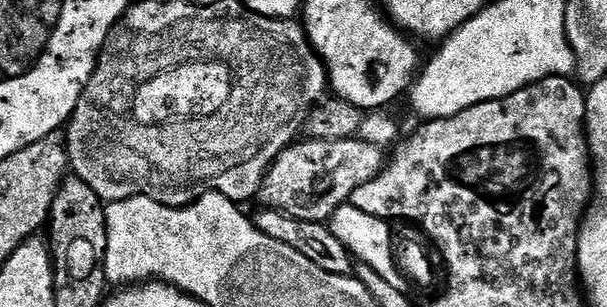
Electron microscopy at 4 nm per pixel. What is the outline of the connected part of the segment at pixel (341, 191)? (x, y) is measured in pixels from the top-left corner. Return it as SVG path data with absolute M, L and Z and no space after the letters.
M305 138L277 155L263 178L256 199L262 200L265 208L274 208L296 220L319 224L328 221L339 206L350 203L355 190L378 176L386 163L386 153L379 146L360 138L339 142Z

